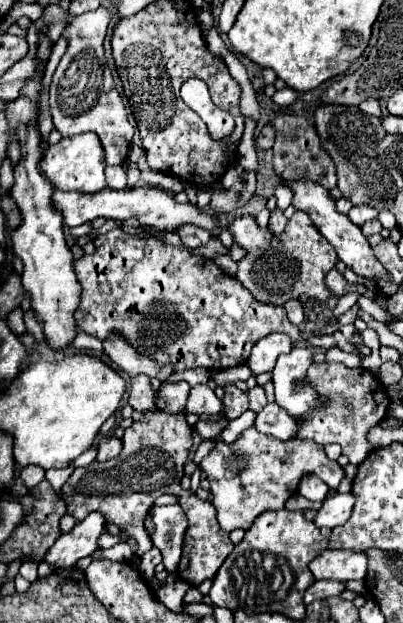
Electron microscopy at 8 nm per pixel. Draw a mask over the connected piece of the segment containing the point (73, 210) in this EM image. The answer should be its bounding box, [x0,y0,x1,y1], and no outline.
[52,186,218,232]

